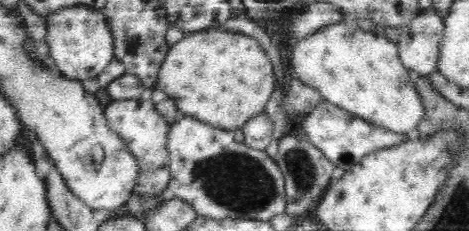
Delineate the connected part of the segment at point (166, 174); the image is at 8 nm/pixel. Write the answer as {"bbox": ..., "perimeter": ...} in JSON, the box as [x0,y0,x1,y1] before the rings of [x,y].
{"bbox":[104,95,171,196],"perimeter":[[[146,95],[139,99],[112,100],[104,110],[110,129],[118,137],[123,138],[126,149],[137,159],[140,175],[138,188],[134,189],[133,196],[160,196],[168,188],[171,179],[167,150],[169,123],[158,113],[155,103]]]}

